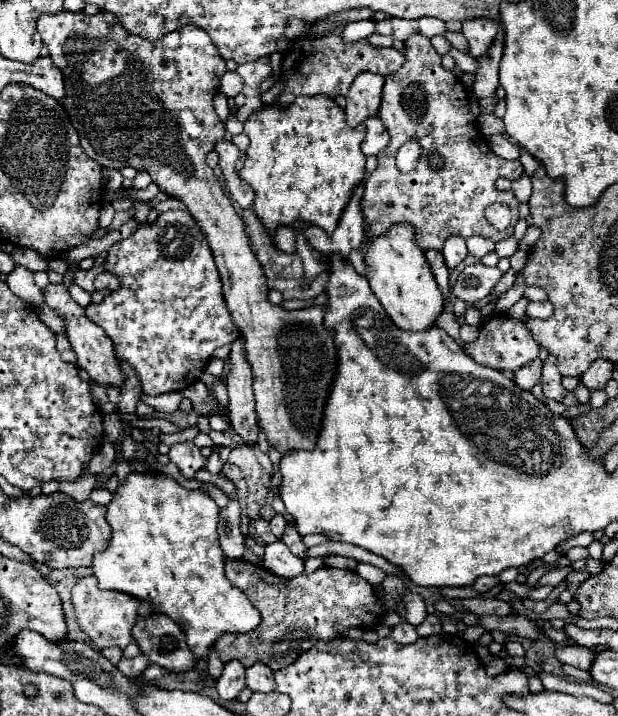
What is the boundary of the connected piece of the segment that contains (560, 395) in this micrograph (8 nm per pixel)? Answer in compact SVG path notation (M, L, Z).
M549 354L547 360L545 360L543 376L541 376L541 386L543 386L543 394L547 398L563 402L565 406L577 406L577 398L573 396L573 392L567 392L561 386L561 374L557 370L557 358L553 354Z

